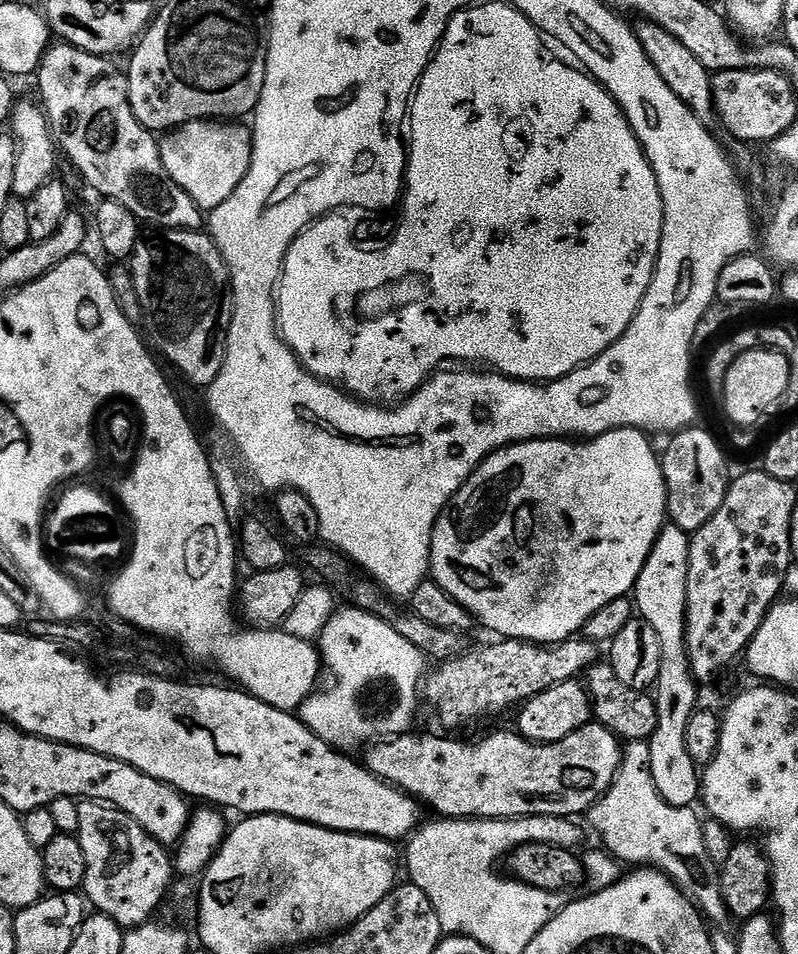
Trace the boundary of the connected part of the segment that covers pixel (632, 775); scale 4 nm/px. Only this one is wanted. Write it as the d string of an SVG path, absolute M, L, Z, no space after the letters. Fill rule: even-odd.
M633 740L623 745L620 769L616 772L614 782L609 786L607 794L587 813L586 820L592 823L593 830L600 835L601 842L605 844L601 845L617 860L625 865L632 864L628 866L647 866L649 869L663 872L672 879L680 893L700 909L705 921L713 929L728 930L732 928L734 920L724 901L717 865L712 865L712 860L708 857L708 844L704 841L704 828L700 825L701 813L696 813L696 810L692 806L670 806L662 798L662 794L658 794L658 786L654 786L654 774L650 774L648 741Z

